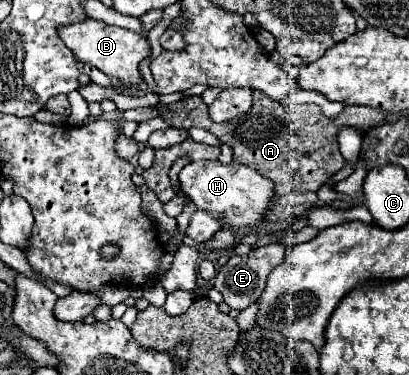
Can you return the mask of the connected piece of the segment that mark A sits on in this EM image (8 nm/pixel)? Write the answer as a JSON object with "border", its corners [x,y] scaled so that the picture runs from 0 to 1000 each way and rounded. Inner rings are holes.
{"border":[[[633,240],[604,304],[540,331],[511,315],[506,277],[496,272],[491,256],[447,261],[413,283],[384,288],[423,341],[482,336],[511,347],[540,384],[570,395],[570,432],[599,437],[672,485],[675,531],[663,557],[653,563],[653,592],[736,581],[751,560],[770,549],[775,501],[790,496],[844,437],[824,379],[824,357],[834,341],[858,336],[873,347],[902,347],[932,336],[936,320],[951,315],[946,299],[917,299],[912,288],[897,283],[844,283],[829,309],[800,315],[770,277],[731,277],[702,288],[697,277],[663,267],[648,245]]]}

